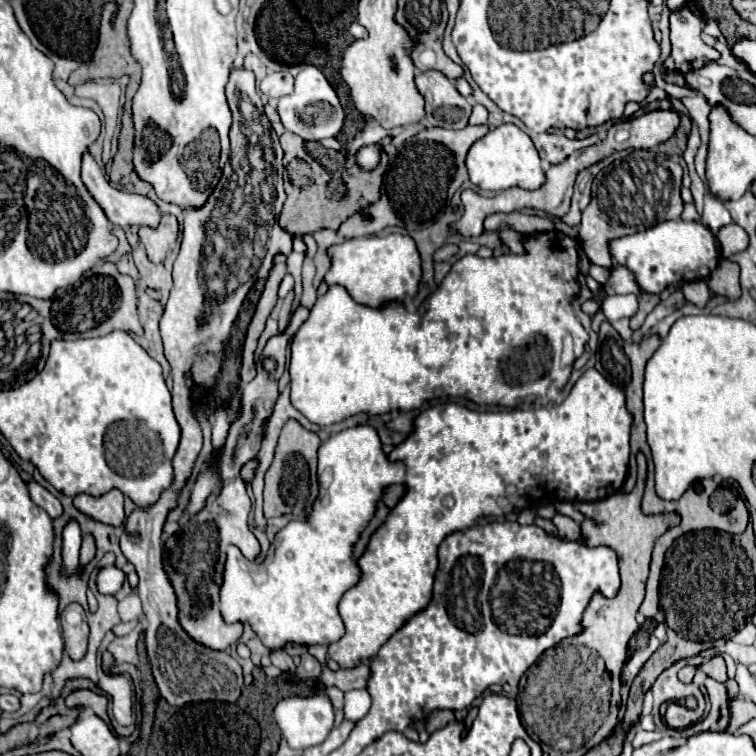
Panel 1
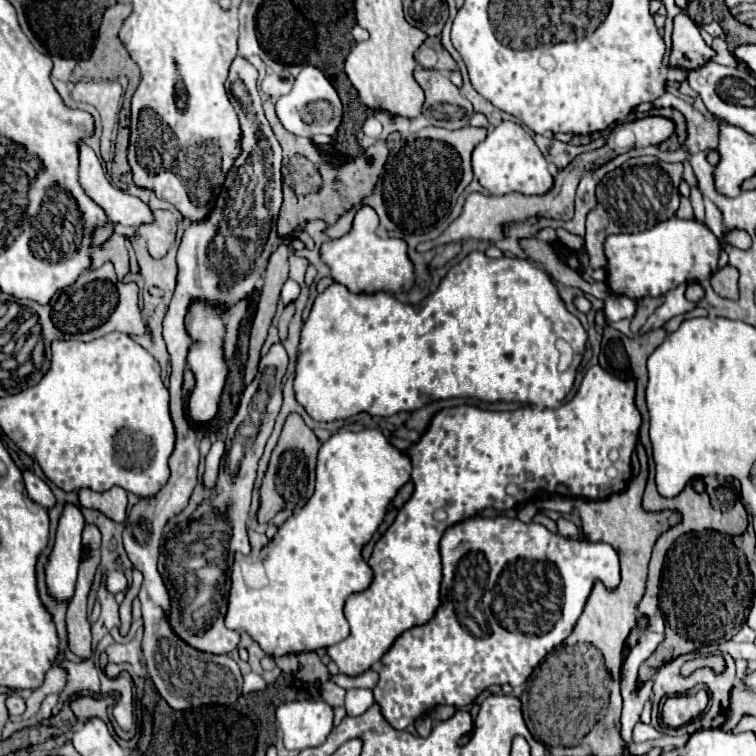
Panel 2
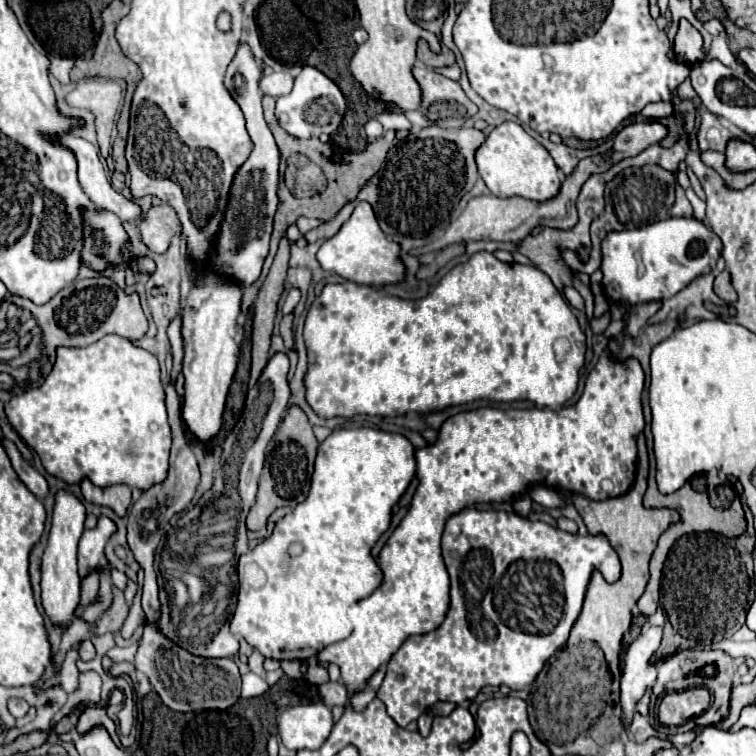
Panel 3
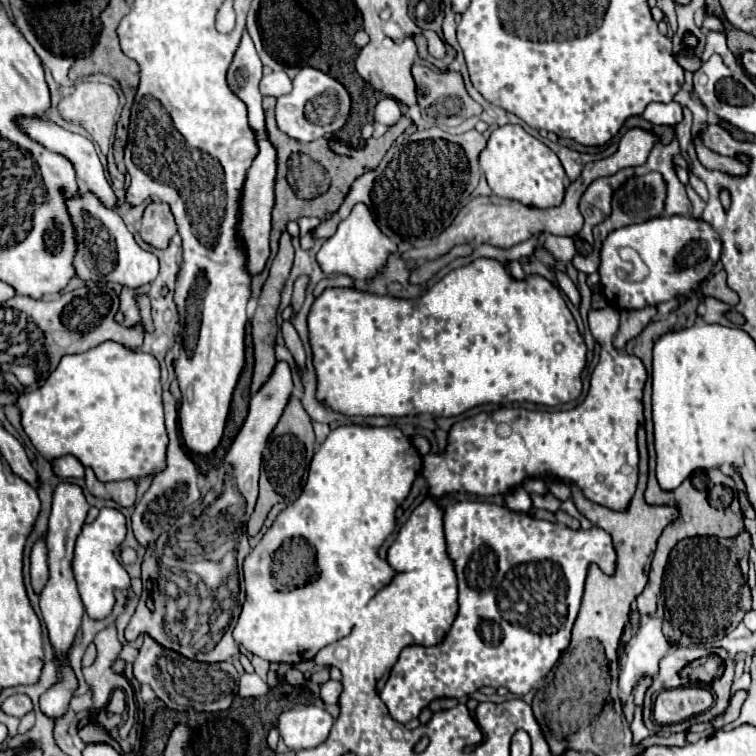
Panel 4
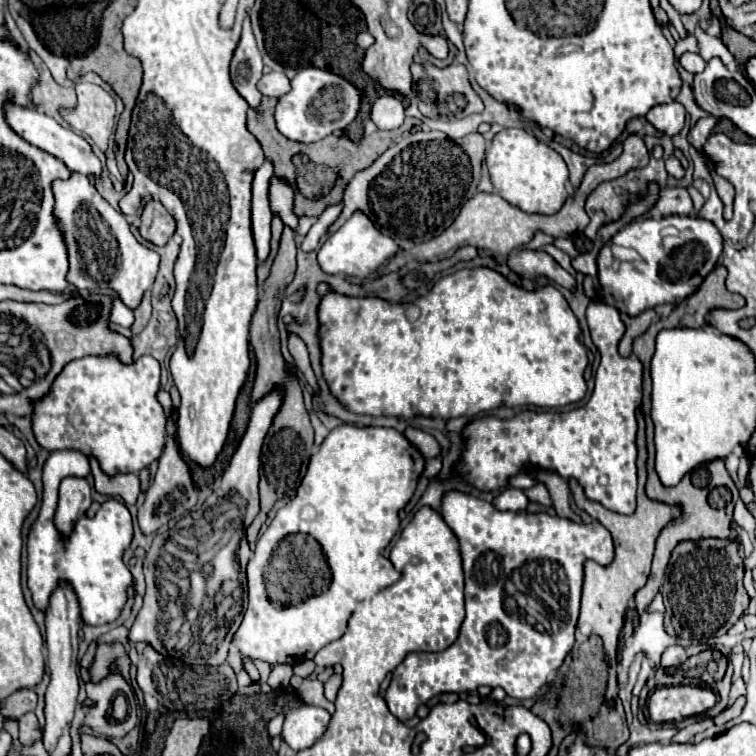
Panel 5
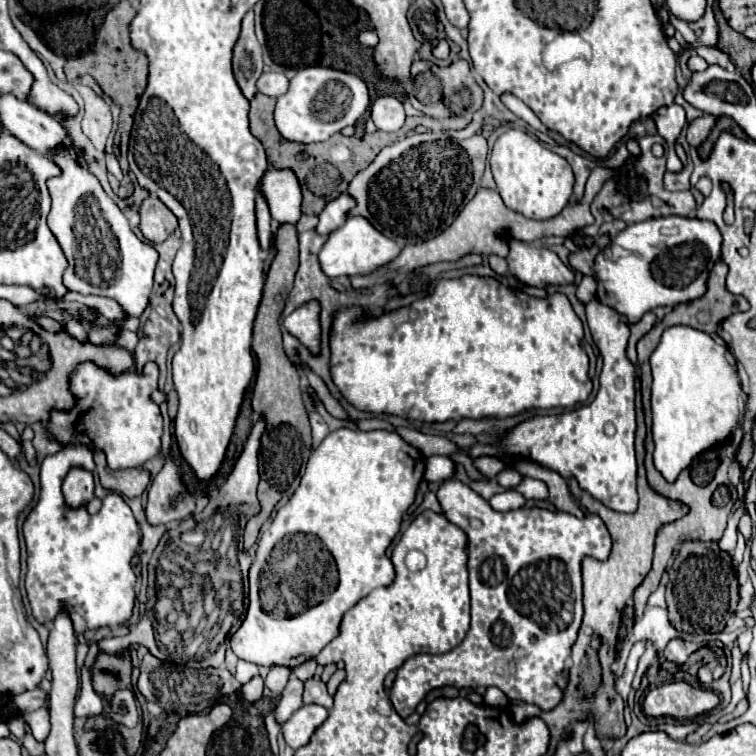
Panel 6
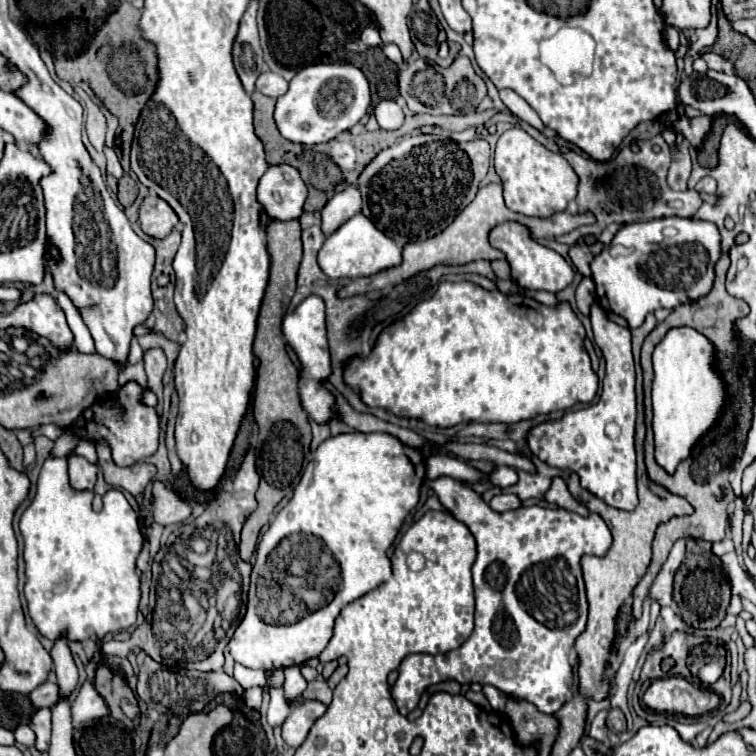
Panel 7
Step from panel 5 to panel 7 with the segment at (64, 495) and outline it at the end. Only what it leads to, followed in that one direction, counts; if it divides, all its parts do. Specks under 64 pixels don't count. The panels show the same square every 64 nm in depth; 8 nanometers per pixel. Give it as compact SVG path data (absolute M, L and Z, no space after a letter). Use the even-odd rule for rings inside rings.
M70 456L68 458L68 474L70 474L70 488L76 492L82 490L94 490L94 482L96 482L96 472L98 466L90 464L86 458L80 456Z

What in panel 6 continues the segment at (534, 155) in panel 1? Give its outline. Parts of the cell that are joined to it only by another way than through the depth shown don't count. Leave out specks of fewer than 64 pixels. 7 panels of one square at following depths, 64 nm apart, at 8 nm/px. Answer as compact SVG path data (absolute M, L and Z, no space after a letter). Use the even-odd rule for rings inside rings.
M510 128L502 136L498 136L490 154L490 166L504 204L528 218L552 218L568 204L572 196L574 174L570 164L562 156L544 148L524 130Z

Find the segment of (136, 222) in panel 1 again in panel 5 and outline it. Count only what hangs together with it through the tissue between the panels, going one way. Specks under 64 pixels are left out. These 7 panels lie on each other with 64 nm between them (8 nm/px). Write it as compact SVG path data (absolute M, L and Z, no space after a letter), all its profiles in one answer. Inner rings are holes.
M10 102L6 104L6 120L8 120L10 128L12 128L16 134L20 134L24 140L28 140L30 144L38 146L40 150L44 150L44 152L48 152L48 154L60 158L70 170L80 172L80 174L84 174L84 176L88 176L88 178L92 178L92 180L100 178L100 174L102 174L102 164L100 164L98 156L92 152L92 146L90 146L80 134L76 134L76 132L72 132L72 130L60 126L54 118L50 118L50 116L46 116L46 114L40 114L40 112L34 110L34 108L22 108L22 106L10 104Z

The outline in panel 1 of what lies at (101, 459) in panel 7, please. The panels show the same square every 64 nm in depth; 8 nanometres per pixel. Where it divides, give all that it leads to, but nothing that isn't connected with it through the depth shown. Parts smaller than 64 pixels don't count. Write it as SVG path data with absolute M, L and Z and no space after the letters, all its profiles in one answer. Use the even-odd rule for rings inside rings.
M110 490L100 498L94 498L88 494L78 494L74 498L74 506L96 522L102 522L108 526L122 526L124 494L120 490Z

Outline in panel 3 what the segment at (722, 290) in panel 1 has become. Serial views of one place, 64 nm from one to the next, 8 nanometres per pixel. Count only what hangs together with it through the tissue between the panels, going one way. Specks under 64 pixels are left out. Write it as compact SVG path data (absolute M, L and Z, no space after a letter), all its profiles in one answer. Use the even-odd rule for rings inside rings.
M722 270L718 276L716 276L716 280L714 280L714 290L716 290L716 294L722 298L722 300L726 300L726 302L734 302L738 296L736 296L736 290L732 288L732 276L730 276L730 272L728 270Z

